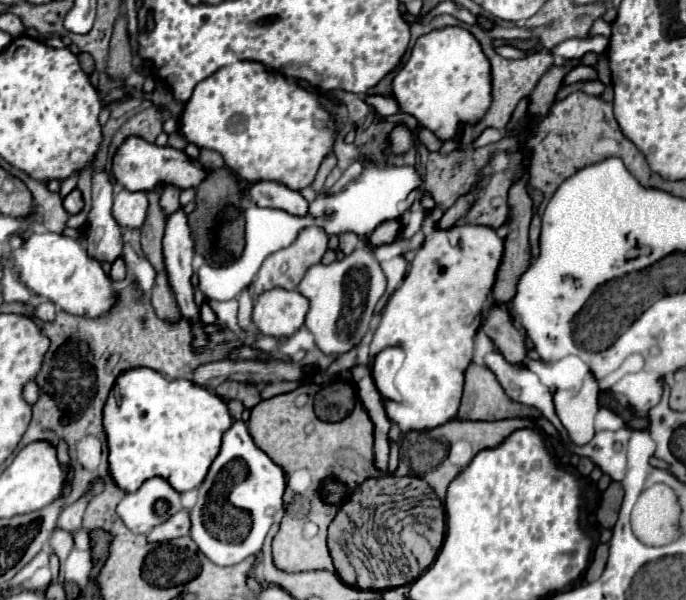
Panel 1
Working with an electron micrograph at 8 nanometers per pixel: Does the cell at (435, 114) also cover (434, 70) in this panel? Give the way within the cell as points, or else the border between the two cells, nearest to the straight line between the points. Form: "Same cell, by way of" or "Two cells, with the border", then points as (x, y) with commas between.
Same cell, by way of (443, 91)

